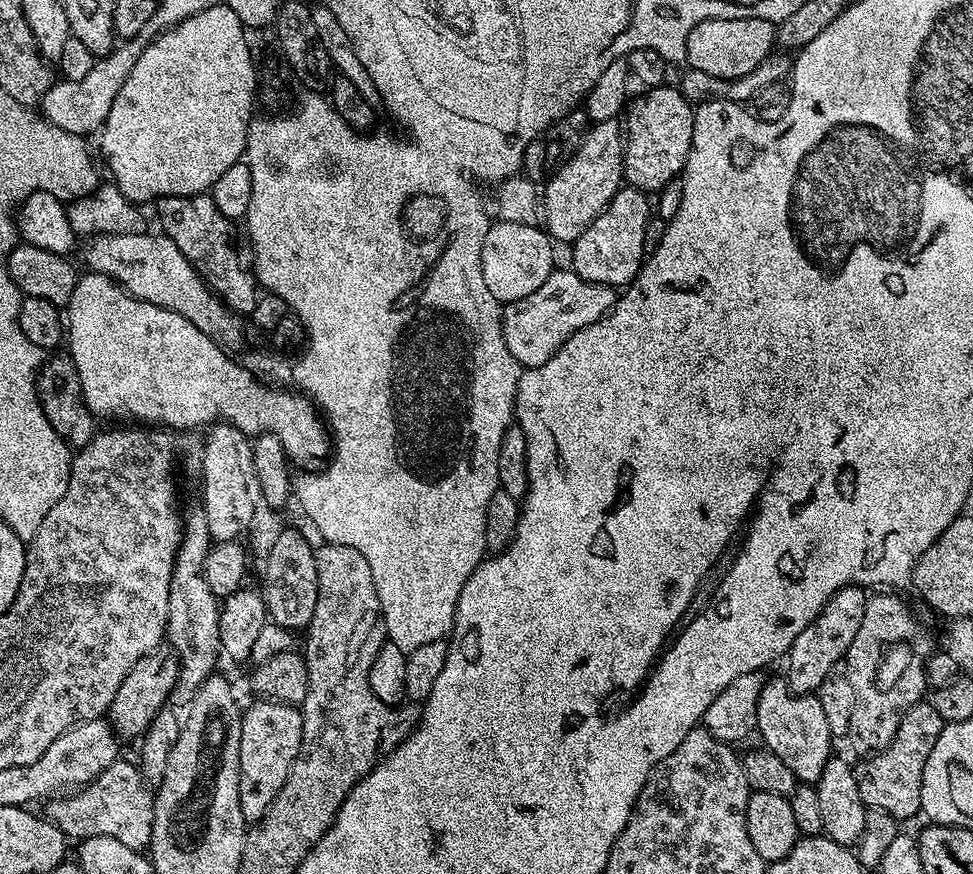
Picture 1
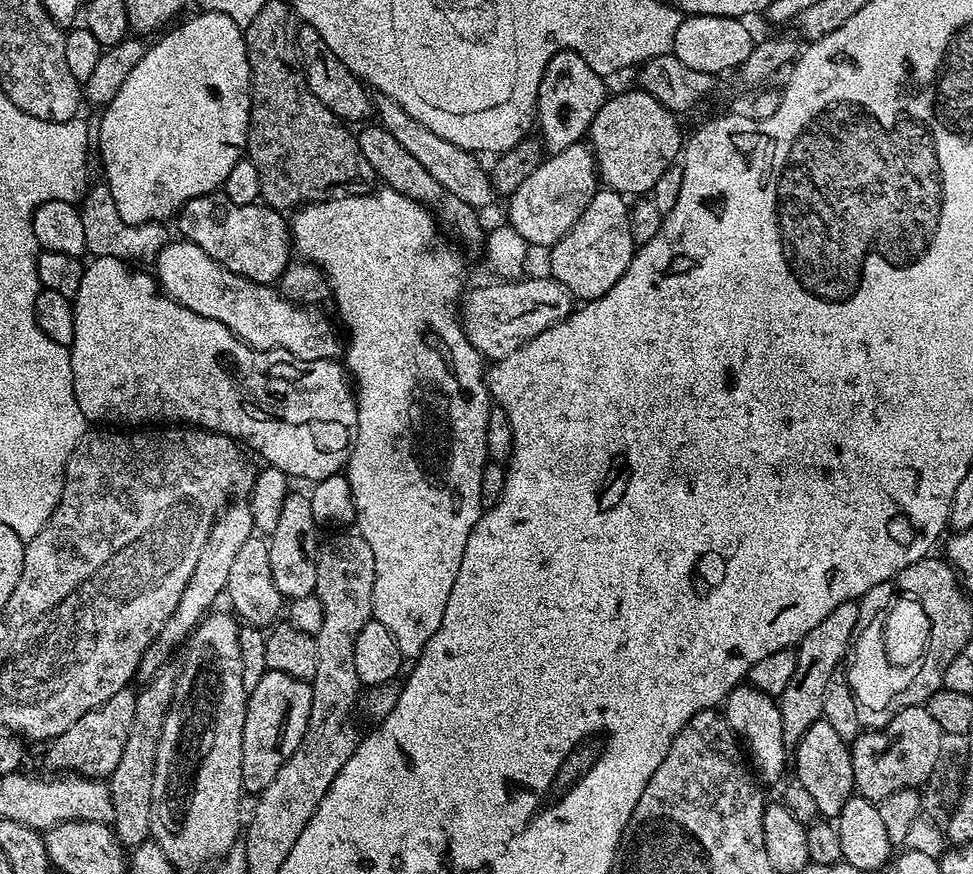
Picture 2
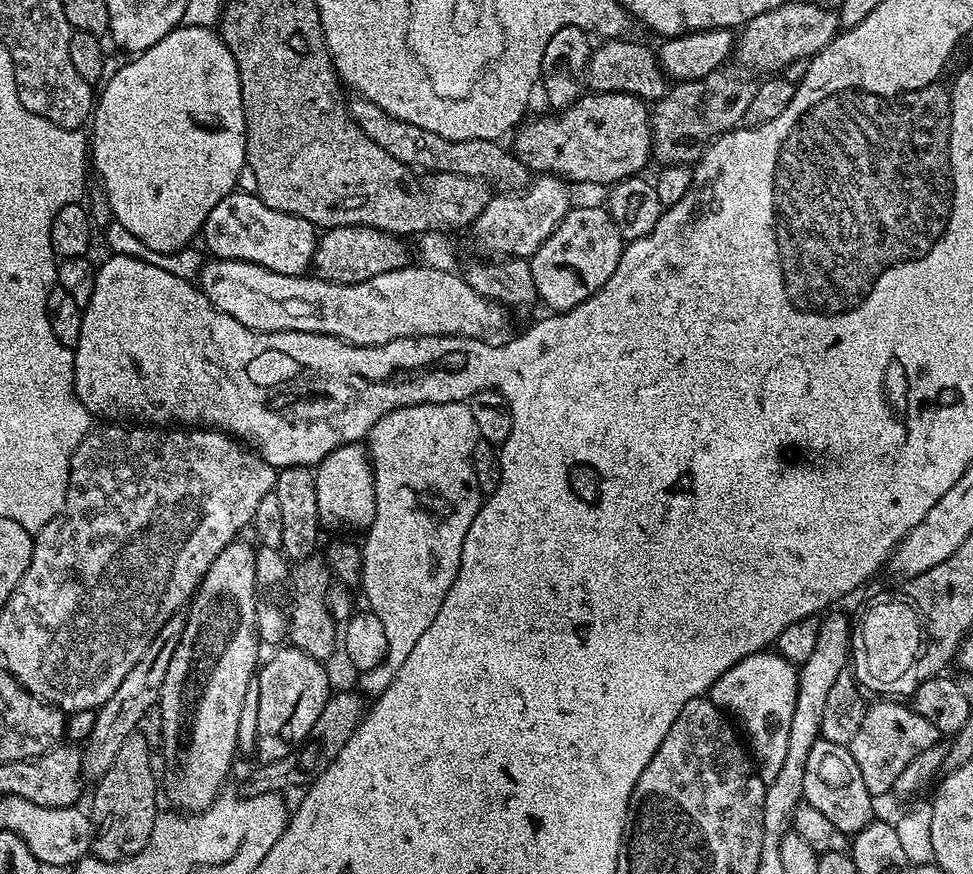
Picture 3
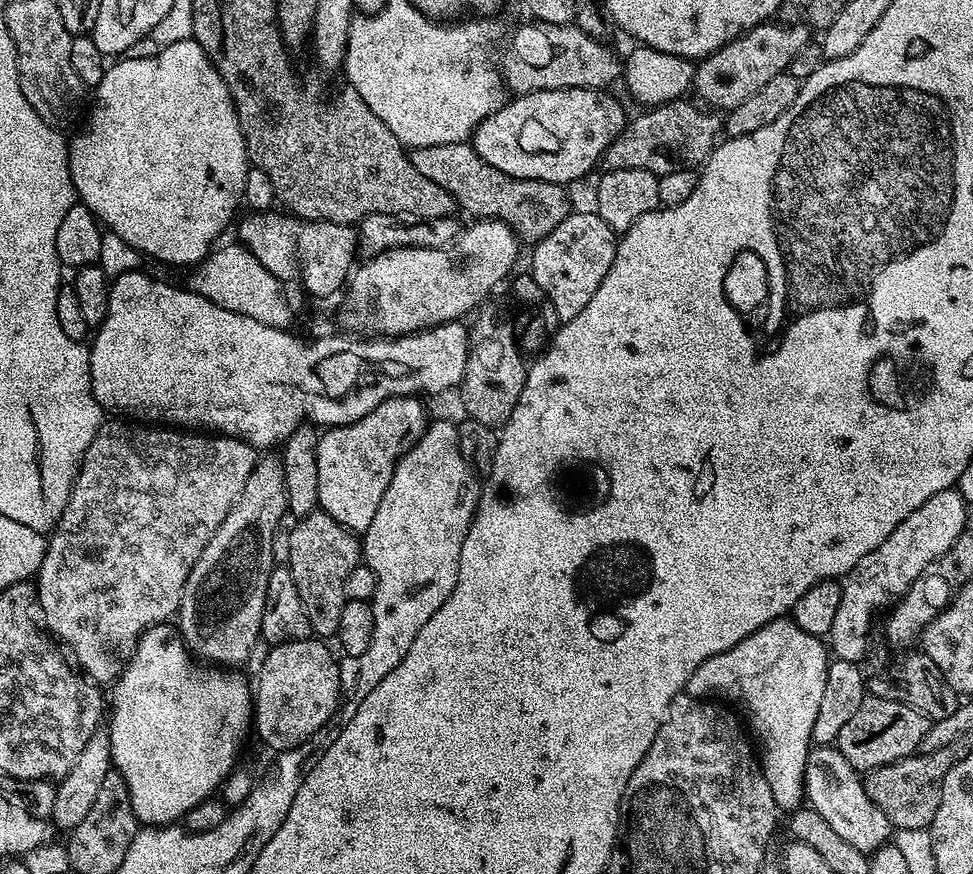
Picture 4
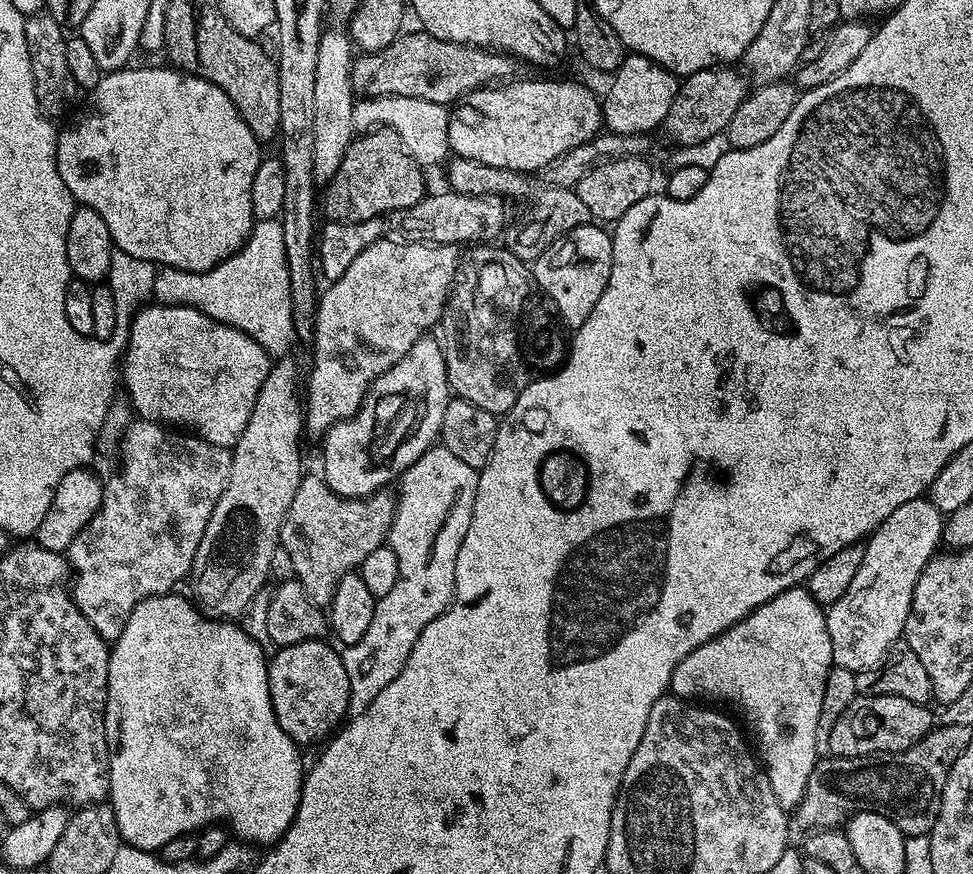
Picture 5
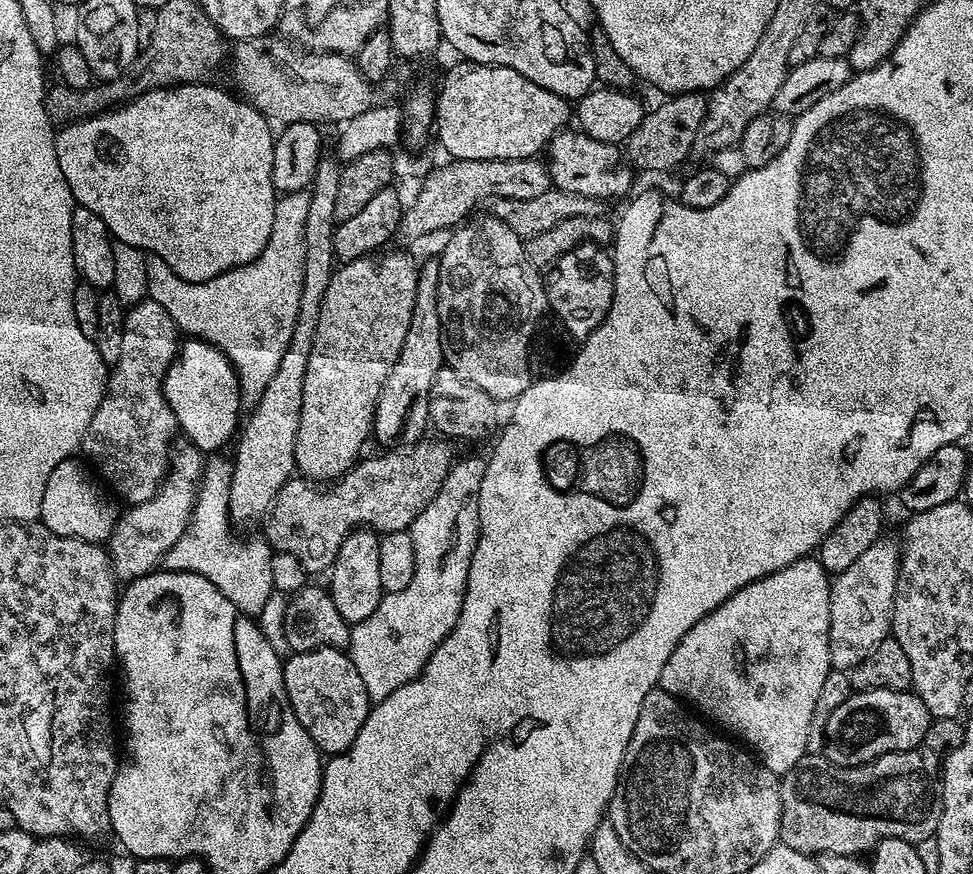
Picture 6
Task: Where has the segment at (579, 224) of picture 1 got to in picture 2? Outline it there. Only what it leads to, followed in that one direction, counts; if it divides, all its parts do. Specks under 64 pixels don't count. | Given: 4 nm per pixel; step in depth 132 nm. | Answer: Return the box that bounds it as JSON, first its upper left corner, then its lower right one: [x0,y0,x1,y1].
[507,142,597,246]

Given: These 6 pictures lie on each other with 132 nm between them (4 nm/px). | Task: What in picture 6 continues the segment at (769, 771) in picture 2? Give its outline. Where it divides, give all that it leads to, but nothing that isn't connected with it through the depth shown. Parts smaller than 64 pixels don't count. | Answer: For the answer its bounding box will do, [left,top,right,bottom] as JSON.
[658,558,833,774]

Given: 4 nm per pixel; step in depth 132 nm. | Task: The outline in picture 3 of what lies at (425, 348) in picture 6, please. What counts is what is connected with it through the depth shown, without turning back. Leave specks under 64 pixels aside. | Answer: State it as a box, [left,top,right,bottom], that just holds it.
[315,444,377,530]

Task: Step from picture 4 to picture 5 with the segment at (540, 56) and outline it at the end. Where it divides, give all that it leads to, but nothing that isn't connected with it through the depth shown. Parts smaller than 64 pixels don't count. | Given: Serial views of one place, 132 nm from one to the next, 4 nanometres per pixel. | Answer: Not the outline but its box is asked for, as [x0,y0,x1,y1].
[352,30,517,106]

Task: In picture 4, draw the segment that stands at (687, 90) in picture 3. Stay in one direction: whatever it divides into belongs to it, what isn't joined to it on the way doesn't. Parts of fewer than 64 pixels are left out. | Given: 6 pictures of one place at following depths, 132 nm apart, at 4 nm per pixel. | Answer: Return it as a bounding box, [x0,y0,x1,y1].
[603,98,722,177]

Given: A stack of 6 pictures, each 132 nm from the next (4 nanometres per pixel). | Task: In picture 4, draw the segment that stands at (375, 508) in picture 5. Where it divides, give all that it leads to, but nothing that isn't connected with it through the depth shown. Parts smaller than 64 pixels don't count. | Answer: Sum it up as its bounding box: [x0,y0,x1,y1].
[288,510,362,638]

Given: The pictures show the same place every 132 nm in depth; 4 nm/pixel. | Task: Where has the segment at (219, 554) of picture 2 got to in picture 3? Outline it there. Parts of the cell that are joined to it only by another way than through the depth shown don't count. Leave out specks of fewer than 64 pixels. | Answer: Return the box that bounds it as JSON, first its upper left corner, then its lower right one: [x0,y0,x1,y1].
[82,611,186,782]

